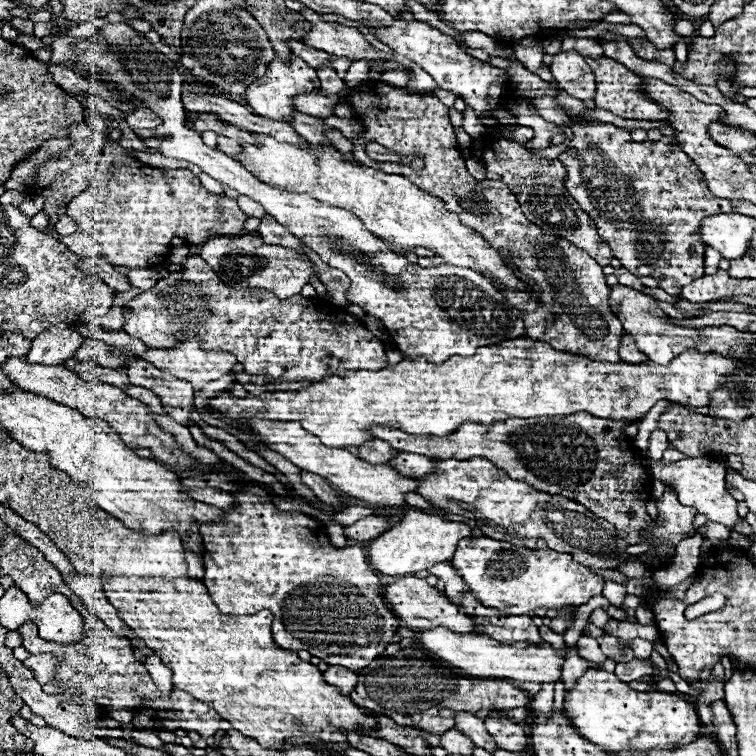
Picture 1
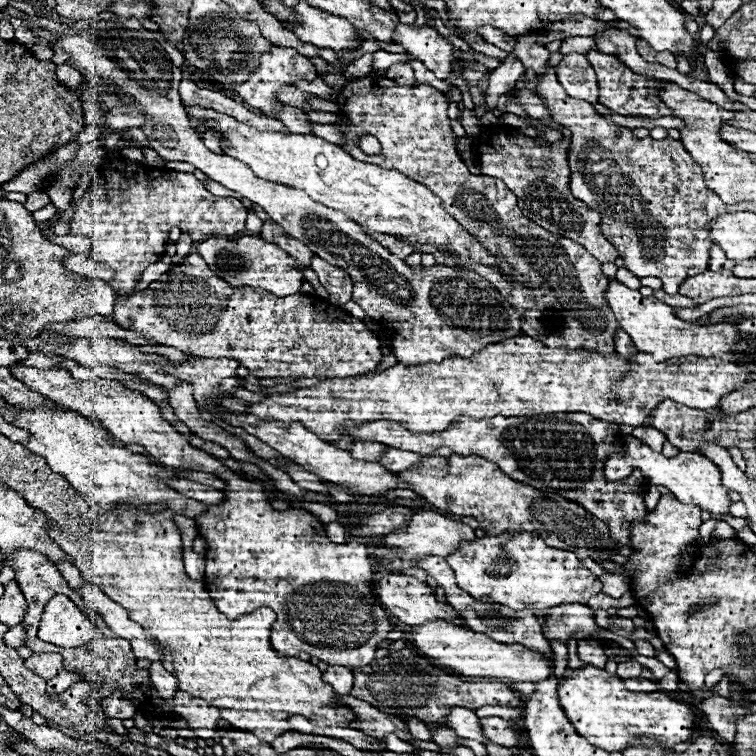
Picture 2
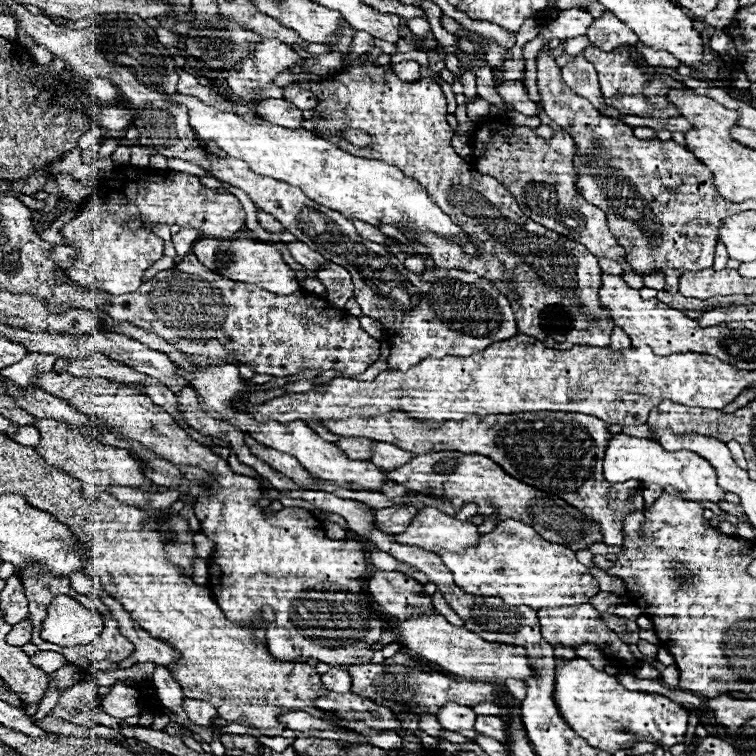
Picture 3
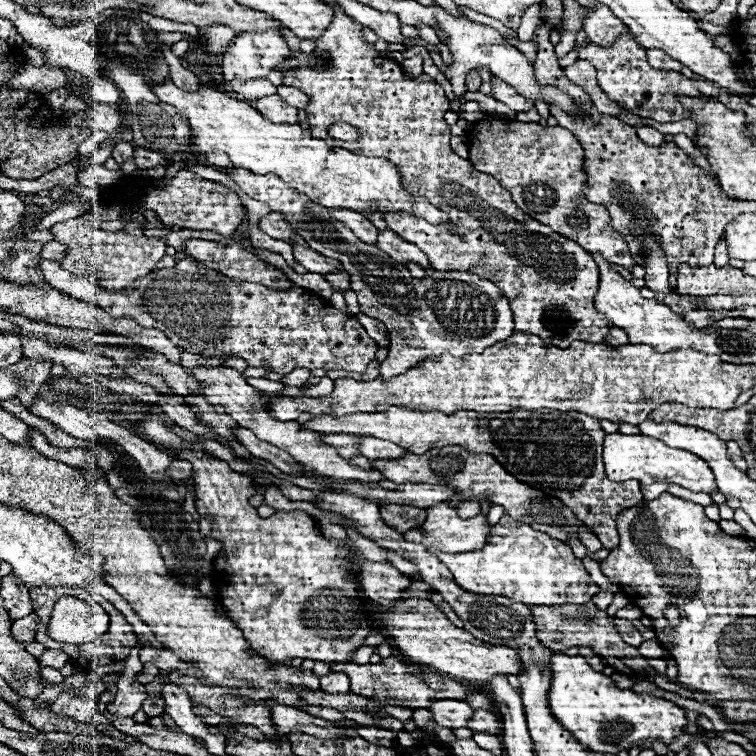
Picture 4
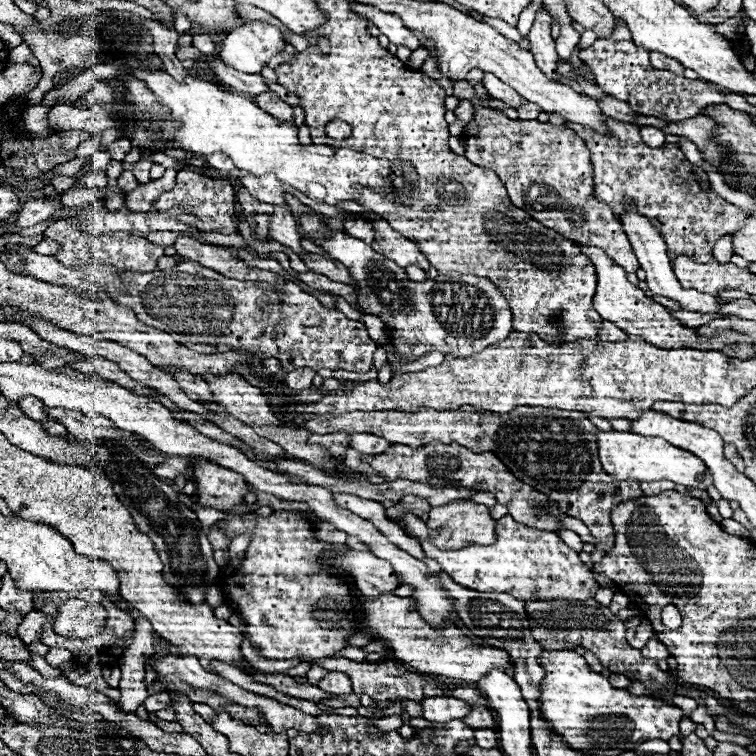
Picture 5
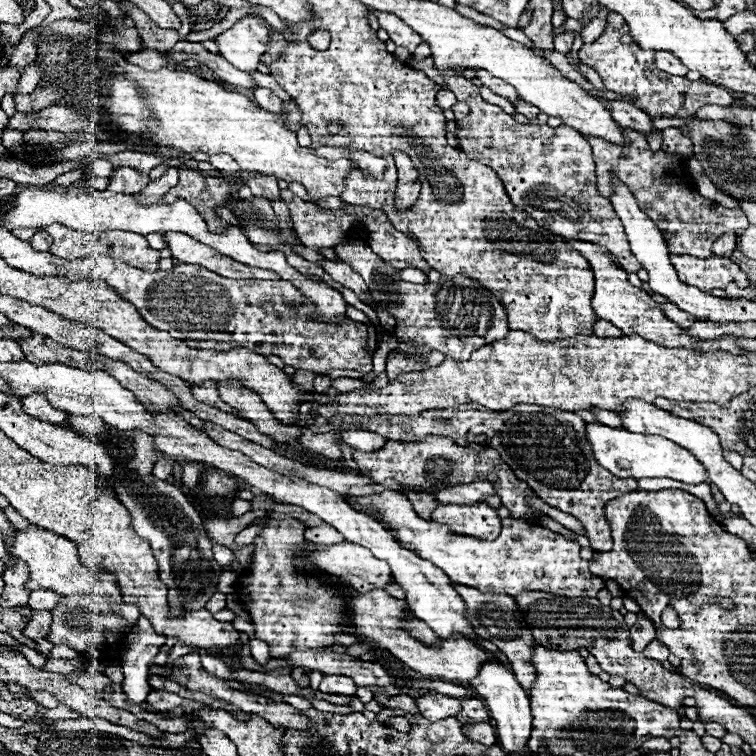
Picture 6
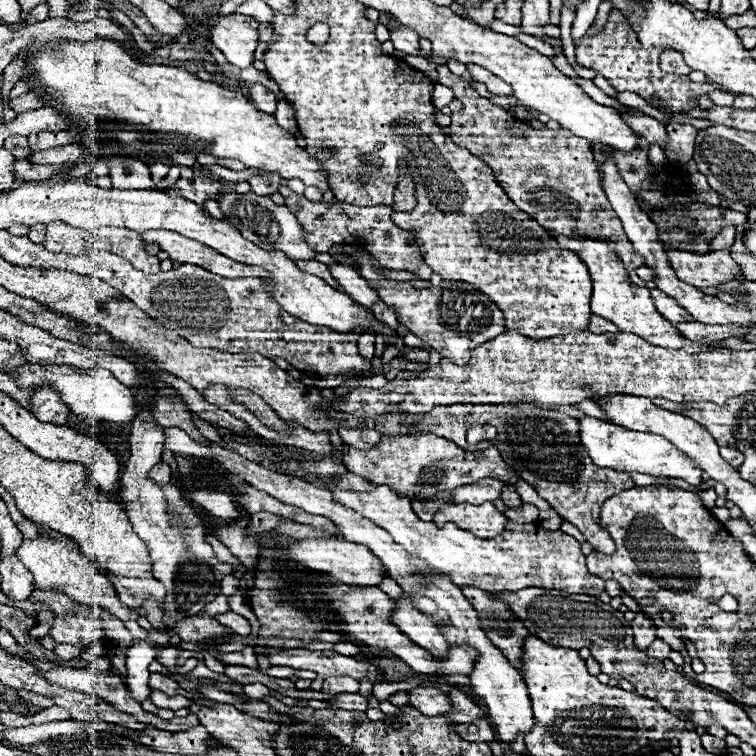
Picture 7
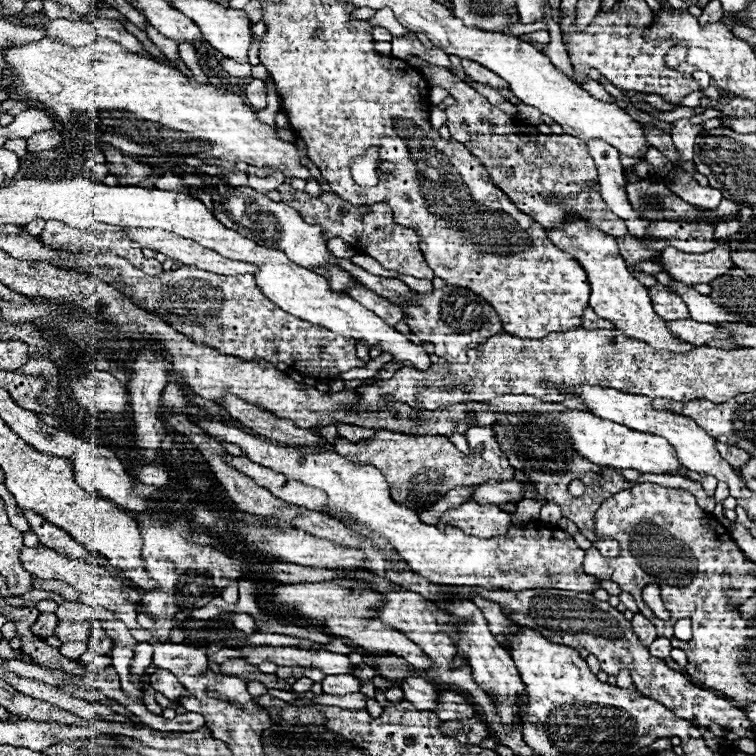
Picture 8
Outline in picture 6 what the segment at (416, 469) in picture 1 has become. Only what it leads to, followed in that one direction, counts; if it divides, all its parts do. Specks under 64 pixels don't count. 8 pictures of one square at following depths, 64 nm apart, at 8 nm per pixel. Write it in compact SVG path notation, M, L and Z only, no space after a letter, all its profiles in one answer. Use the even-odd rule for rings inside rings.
M346 430L342 432L342 438L348 446L352 446L354 450L366 450L366 452L374 452L380 450L386 444L386 438L380 438L374 432L366 432L366 430Z

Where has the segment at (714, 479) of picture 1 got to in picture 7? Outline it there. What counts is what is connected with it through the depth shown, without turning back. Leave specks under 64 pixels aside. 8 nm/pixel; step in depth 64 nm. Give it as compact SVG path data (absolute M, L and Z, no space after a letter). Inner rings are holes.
M586 416L580 420L580 440L582 446L590 452L590 458L596 466L612 468L618 472L640 472L650 476L666 476L666 478L682 478L688 484L700 484L704 472L688 460L674 444L670 444L666 438L658 434L644 434L644 432L632 432L618 424L608 424L602 420L596 420L592 416Z

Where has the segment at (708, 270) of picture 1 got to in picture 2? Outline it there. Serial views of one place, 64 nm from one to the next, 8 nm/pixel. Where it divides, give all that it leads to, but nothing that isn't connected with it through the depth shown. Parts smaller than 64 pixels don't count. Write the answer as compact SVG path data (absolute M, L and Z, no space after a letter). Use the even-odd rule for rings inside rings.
M712 246L712 248L710 248L710 264L708 264L708 270L716 272L716 270L720 270L720 268L722 268L722 264L724 264L724 262L726 262L724 252L722 252L718 246Z

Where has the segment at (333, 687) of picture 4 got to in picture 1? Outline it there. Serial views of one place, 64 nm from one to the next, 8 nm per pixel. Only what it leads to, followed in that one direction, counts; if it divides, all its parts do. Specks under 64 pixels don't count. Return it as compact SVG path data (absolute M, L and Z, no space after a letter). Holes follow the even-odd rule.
M340 666L328 668L328 670L324 672L324 680L326 680L330 686L336 686L342 694L350 694L352 688L356 688L356 684L358 684L356 672L348 670L348 668L340 668Z

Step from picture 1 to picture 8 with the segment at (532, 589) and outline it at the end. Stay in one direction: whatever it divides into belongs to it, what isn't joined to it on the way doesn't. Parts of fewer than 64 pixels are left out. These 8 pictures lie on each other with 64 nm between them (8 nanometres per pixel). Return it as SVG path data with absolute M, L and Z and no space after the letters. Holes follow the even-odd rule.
M172 376L162 394L162 406L174 412L188 414L204 432L222 438L224 442L238 444L244 456L256 464L272 468L274 472L284 474L288 480L298 480L306 486L320 488L328 494L328 510L344 510L352 514L360 524L368 524L372 530L388 538L388 542L400 552L408 568L432 584L450 584L450 586L474 586L486 590L510 590L520 592L528 588L558 588L572 592L596 592L600 580L588 576L582 568L584 550L572 540L570 534L558 528L536 528L536 526L516 526L512 524L506 536L500 538L474 538L458 528L448 526L440 532L432 524L424 524L416 512L404 504L396 504L390 496L388 482L380 476L374 466L356 468L344 456L336 452L318 452L306 454L300 448L278 446L264 438L248 434L244 428L230 426L212 418L200 416L200 410L188 404L182 384L176 382L178 376Z

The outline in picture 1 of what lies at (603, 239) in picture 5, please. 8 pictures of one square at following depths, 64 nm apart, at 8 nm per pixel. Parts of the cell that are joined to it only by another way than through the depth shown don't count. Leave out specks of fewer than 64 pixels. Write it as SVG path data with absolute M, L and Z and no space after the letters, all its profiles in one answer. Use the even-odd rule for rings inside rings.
M496 140L490 146L486 146L482 162L486 166L486 178L500 180L506 186L510 186L510 190L516 194L516 198L522 206L522 212L528 216L530 222L534 222L542 230L548 230L554 236L566 238L568 242L586 250L600 266L610 264L612 250L596 234L596 226L594 226L592 218L584 210L580 210L576 200L564 188L566 168L562 166L560 160L538 158L528 148L524 148L522 144L508 142L508 140Z

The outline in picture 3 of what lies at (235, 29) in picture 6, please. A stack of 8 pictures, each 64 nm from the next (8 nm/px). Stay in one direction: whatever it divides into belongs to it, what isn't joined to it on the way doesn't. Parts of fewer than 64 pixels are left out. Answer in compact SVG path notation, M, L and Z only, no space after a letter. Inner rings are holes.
M262 40L262 44L256 46L256 52L242 60L240 72L232 72L228 76L228 84L244 102L260 104L260 100L252 98L254 88L264 88L274 82L276 74L288 72L290 68L302 64L304 58L292 46L278 40Z

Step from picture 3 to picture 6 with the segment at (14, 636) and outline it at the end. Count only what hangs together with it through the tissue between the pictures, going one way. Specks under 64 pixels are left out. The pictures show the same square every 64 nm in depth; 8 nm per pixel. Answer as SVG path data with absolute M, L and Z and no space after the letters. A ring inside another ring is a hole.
M36 610L36 612L30 616L30 622L26 624L26 628L24 628L22 632L24 632L24 636L30 638L30 640L40 640L40 638L44 638L44 636L48 634L50 622L52 622L50 612L46 612L46 610Z

